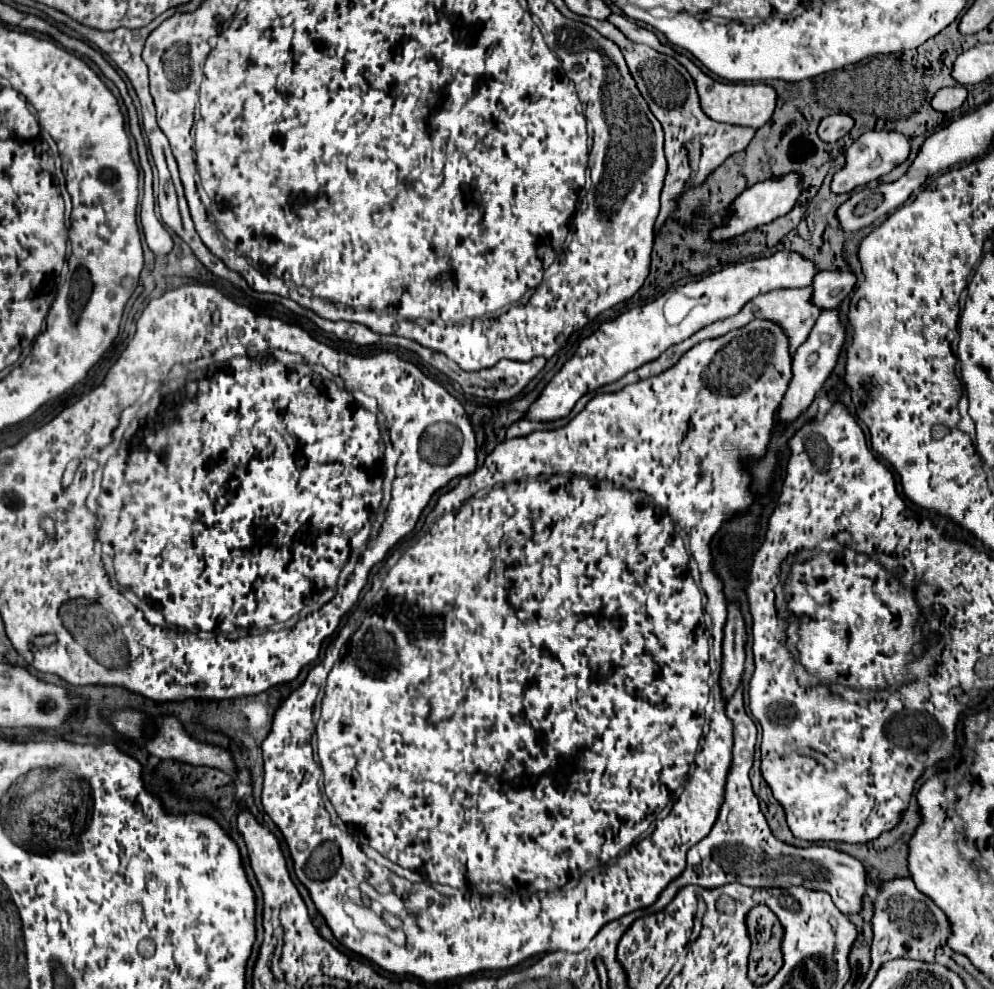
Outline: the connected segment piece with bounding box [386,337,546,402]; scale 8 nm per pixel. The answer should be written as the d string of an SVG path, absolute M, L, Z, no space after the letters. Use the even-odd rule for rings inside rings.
M386 337L386 343L388 345L396 345L396 347L404 347L404 349L410 349L414 353L418 353L426 363L430 363L432 367L436 367L438 371L442 371L444 375L448 375L452 381L460 383L460 387L464 389L464 393L470 393L470 395L478 395L478 397L486 398L493 402L505 402L513 399L536 377L536 373L544 367L546 359L544 357L534 357L532 361L526 361L526 363L520 363L520 361L508 361L508 359L502 359L500 363L488 367L488 369L480 369L476 373L466 373L462 371L454 361L446 359L446 355L442 353L436 353L436 351L430 351L426 347L420 347L418 343L410 341L410 339L402 339L402 337Z

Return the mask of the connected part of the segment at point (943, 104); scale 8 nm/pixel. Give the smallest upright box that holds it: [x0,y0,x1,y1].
[930,85,968,113]

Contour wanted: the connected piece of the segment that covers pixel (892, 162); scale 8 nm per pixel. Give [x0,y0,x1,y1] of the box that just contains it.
[830,131,910,193]

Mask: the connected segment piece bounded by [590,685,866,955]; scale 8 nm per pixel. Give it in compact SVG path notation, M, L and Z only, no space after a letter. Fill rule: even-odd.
M742 685L734 691L726 705L726 715L734 721L734 761L730 769L730 779L726 783L726 799L720 809L720 815L710 831L708 837L704 837L700 843L696 843L688 851L686 869L678 879L674 879L666 891L658 897L658 901L642 911L634 911L630 915L620 917L618 921L610 921L602 931L596 935L596 947L592 947L592 955L596 949L614 949L618 945L620 935L642 915L658 913L662 911L682 889L684 885L698 885L698 887L720 887L726 883L742 883L748 887L792 887L792 885L804 885L816 891L826 891L832 897L832 903L844 913L858 913L862 907L862 895L866 893L866 871L858 859L852 855L846 855L842 851L830 849L826 845L810 845L810 847L794 847L780 839L776 839L766 823L764 813L760 811L758 799L752 791L750 783L750 767L754 761L754 745L756 745L756 725L744 711L742 701Z

